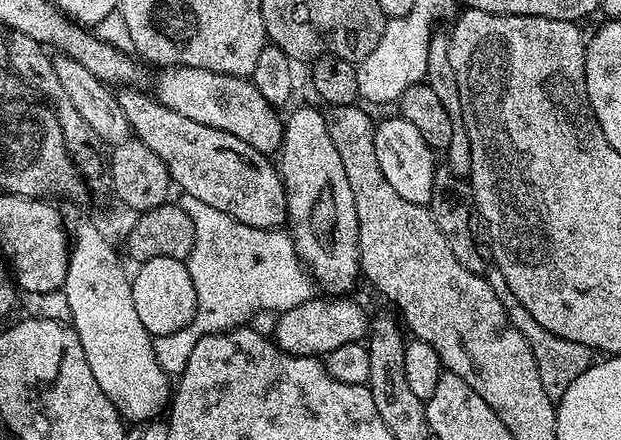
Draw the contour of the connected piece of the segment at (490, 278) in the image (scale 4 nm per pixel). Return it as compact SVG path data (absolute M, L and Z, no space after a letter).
M491 269L485 275L485 280L492 288L492 292L496 292L496 296L500 296L510 323L528 340L528 344L532 348L532 356L536 356L540 384L544 384L544 392L548 392L550 399L557 404L564 396L564 392L568 392L568 384L572 384L572 380L576 380L576 376L580 376L580 372L584 372L591 366L591 351L587 350L584 344L576 344L576 340L564 340L560 336L548 332L540 324L536 324L532 312L528 312L528 308L524 308L524 304L520 304L520 300L516 300L516 296L512 296L512 288L508 288L504 276L498 269Z

